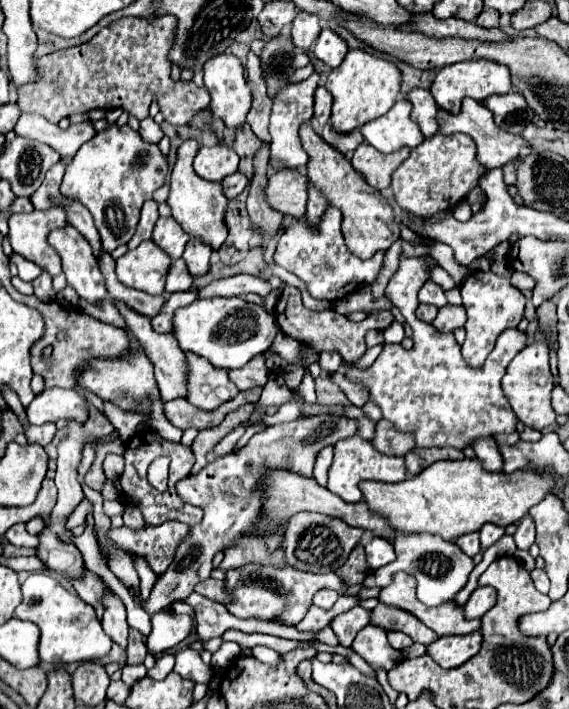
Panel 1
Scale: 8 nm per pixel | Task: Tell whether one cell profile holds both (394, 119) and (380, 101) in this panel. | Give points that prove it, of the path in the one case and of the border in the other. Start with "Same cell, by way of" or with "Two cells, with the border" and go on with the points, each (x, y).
Two cells, with the border (359, 129), (368, 121), (388, 113), (394, 106), (394, 103), (399, 101), (401, 97)

